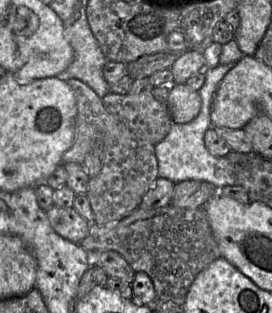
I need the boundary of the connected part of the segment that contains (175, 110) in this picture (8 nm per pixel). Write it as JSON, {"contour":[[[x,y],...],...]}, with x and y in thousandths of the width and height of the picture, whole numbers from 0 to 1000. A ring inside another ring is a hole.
{"contour":[[[640,268],[625,278],[614,342],[636,393],[702,390],[739,348],[735,300],[684,268]]]}

